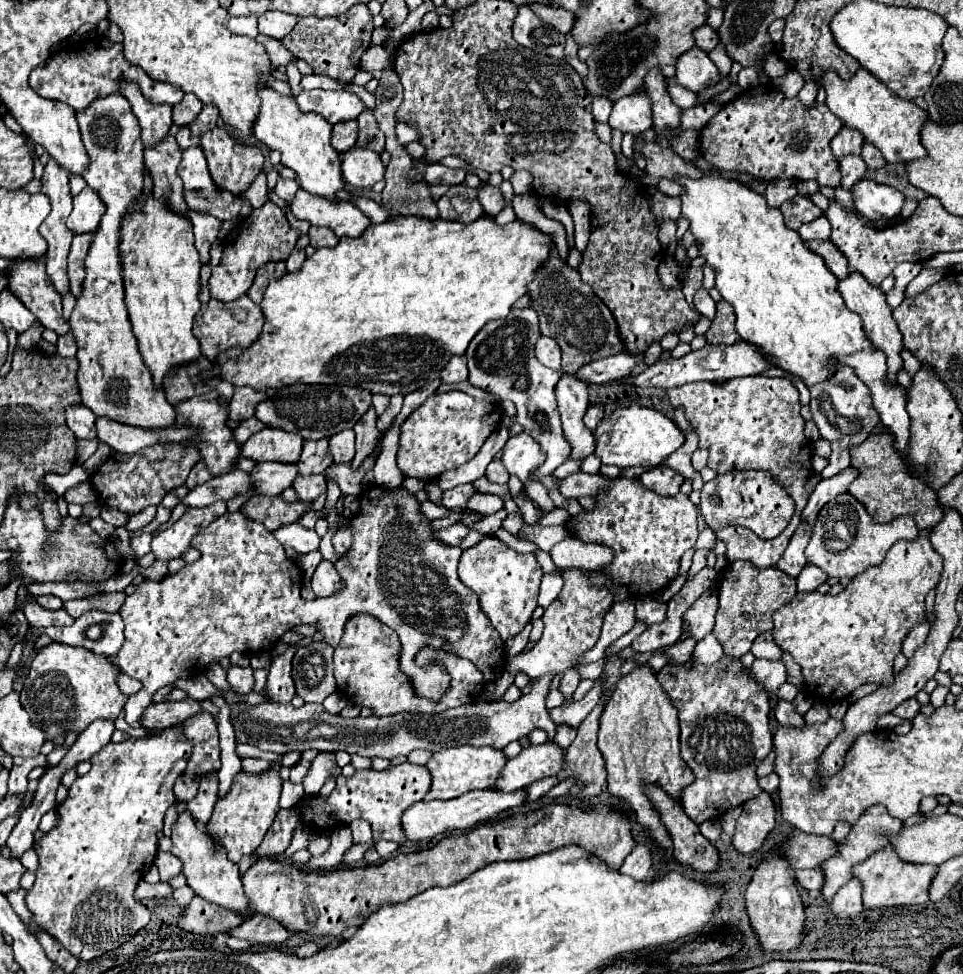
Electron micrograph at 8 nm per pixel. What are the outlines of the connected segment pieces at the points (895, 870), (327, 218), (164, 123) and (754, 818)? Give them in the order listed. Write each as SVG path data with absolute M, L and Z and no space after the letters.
M889 847L873 853L867 861L861 861L853 867L853 877L861 881L863 887L863 907L881 909L881 907L903 907L903 905L921 905L929 901L929 883L935 875L935 865L909 865L903 863L897 853Z
M299 189L291 201L291 211L297 219L305 219L311 225L325 225L335 231L337 237L361 237L371 221L361 213L353 201L333 201L317 197Z
M119 79L119 93L125 99L129 99L131 107L133 107L133 113L139 119L143 143L147 147L151 147L157 141L161 141L167 135L169 127L173 125L173 121L171 121L171 107L147 101L143 97L139 85L131 83L131 81L125 81L125 79Z
M761 793L743 805L743 813L737 819L731 843L739 853L753 853L763 845L765 837L771 833L773 827L775 827L773 799L769 793Z

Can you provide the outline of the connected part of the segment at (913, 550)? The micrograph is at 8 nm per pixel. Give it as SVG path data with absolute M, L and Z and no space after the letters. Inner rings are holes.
M921 533L915 541L897 541L885 561L877 567L869 567L865 573L857 575L845 591L839 595L823 595L819 591L797 593L793 601L783 605L773 613L773 639L775 643L793 655L793 659L803 669L805 691L821 701L831 703L849 697L863 683L891 685L893 683L893 659L901 653L901 643L907 631L925 621L925 595L935 589L937 579L943 569L943 559L935 549L931 549L929 537Z

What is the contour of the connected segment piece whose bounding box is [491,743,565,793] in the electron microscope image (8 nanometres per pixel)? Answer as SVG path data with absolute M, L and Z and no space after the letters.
M557 743L531 745L523 749L517 757L507 759L505 769L501 769L501 777L497 777L491 789L511 793L543 777L557 775L563 767L565 767L565 751Z

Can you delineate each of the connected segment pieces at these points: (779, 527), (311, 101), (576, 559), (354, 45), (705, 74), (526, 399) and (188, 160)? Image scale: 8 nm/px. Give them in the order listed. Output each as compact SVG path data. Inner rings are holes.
M733 471L717 475L713 481L705 483L701 489L701 515L711 529L721 529L727 525L741 525L757 533L761 539L777 537L793 517L793 499L779 481L765 471Z
M303 91L299 97L295 97L301 111L313 111L327 119L331 125L339 121L355 119L363 109L363 101L351 93L351 91Z
M569 535L561 543L553 545L549 553L551 553L553 563L559 569L577 567L577 569L597 571L613 559L613 551L609 547L595 545L595 543L583 543L580 539L573 539Z
M353 5L339 17L301 17L293 31L281 39L281 43L297 57L313 67L317 75L327 75L349 83L359 71L359 61L365 49L371 45L373 21L367 5Z
M697 47L685 51L685 55L681 55L677 59L675 69L677 69L677 73L675 73L677 83L693 93L699 93L699 91L719 83L717 67L709 59L709 55Z
M511 309L505 319L489 321L477 337L469 343L465 351L467 365L469 365L469 381L479 389L487 389L501 399L509 399L517 407L515 421L525 427L525 431L541 443L543 453L547 455L545 463L535 471L537 477L551 475L563 461L569 457L569 443L563 437L559 409L555 399L555 385L561 373L541 365L535 359L535 341L539 339L539 319L537 313L527 309Z
M189 147L183 151L179 175L183 179L183 195L189 209L215 215L221 221L239 217L241 197L227 191L217 191L209 175L205 155L199 147Z

